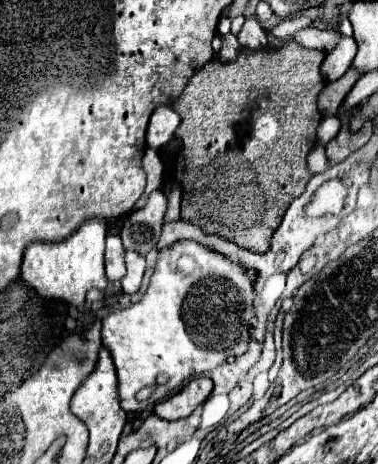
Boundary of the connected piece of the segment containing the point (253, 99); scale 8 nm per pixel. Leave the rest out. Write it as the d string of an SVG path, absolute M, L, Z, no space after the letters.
M288 41L282 49L272 51L242 49L236 61L210 61L194 73L182 97L172 105L182 119L176 137L184 141L184 169L178 167L176 171L176 179L182 185L182 219L202 225L206 233L218 233L220 237L238 241L238 245L246 245L246 249L250 249L250 245L270 245L270 229L250 229L250 225L246 225L246 213L254 209L250 197L254 197L254 185L258 185L258 169L254 169L258 161L254 161L254 153L246 149L246 141L250 141L250 117L254 117L254 109L270 109L270 133L316 133L322 121L316 101L326 85L320 75L322 61L322 51Z

